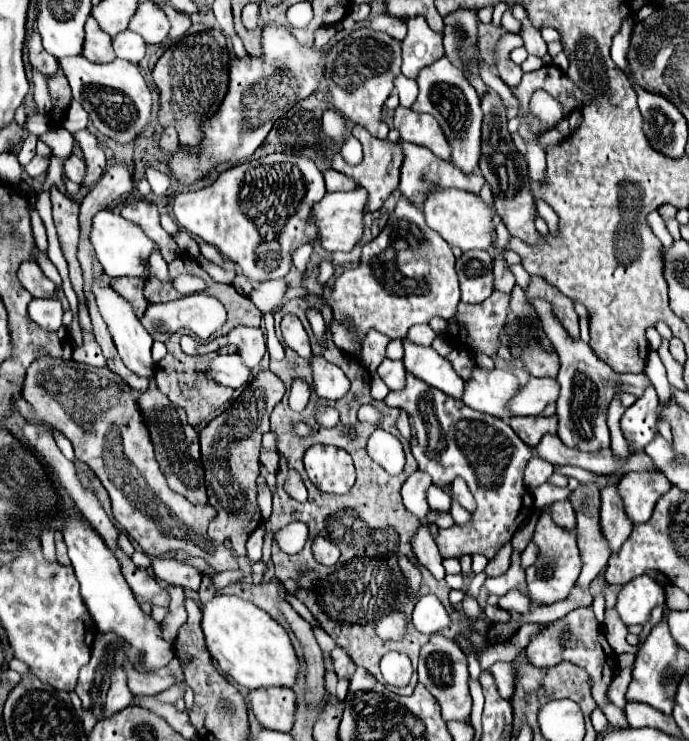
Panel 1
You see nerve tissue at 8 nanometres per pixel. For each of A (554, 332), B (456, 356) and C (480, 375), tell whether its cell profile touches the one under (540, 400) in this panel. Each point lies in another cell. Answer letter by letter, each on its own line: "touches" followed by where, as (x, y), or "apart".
A: touches (558, 389)
B: apart
C: touches (508, 402)

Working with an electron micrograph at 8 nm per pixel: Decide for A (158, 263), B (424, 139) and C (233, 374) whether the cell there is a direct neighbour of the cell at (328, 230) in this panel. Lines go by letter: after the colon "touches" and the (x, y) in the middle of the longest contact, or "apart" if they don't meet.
A: apart
B: apart
C: apart

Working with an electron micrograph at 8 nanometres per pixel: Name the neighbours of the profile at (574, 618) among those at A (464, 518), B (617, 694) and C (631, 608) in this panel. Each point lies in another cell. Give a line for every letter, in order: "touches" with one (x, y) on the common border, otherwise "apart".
A: apart
B: touches (609, 685)
C: apart

